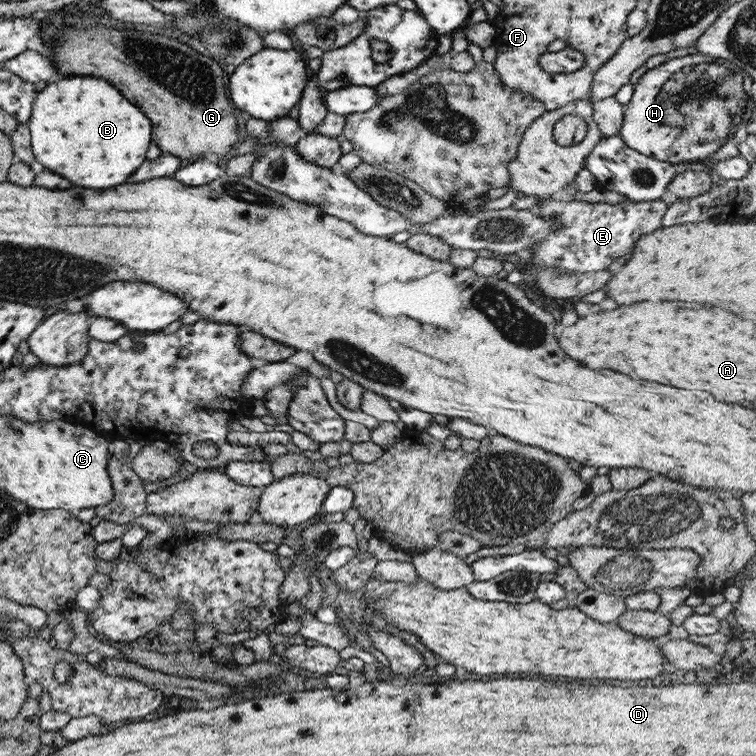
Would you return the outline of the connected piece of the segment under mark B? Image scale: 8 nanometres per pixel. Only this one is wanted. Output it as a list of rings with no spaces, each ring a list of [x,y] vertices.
[[[89,76],[63,78],[37,91],[25,125],[30,134],[30,149],[38,168],[45,166],[45,169],[63,176],[71,184],[93,190],[105,190],[127,180],[129,174],[145,160],[145,150],[152,143],[149,120],[145,120],[139,108],[127,102],[105,80]]]

